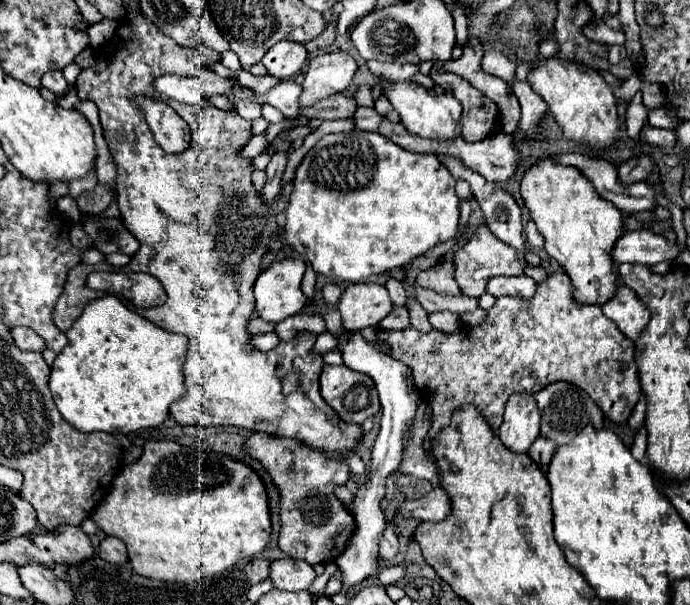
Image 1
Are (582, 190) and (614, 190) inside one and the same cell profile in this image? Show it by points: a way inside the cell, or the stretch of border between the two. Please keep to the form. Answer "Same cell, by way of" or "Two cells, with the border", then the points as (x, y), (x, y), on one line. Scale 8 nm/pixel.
Two cells, with the border (571, 165), (578, 168), (578, 171), (581, 171), (582, 175), (585, 175), (586, 179), (593, 183), (595, 190), (602, 199), (613, 203), (624, 213)

